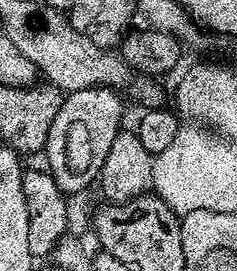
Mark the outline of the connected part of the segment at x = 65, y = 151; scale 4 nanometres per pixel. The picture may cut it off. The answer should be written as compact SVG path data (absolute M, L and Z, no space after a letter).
M111 87L67 92L62 109L54 117L54 125L50 125L50 137L43 149L43 154L48 155L46 170L65 193L84 191L99 180L106 153L122 130L124 103L120 99L123 99L121 92Z

